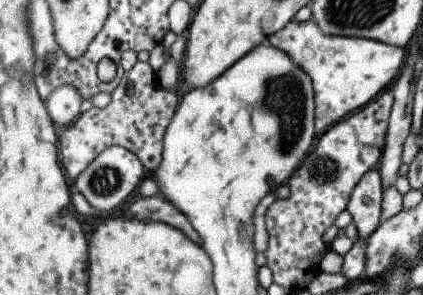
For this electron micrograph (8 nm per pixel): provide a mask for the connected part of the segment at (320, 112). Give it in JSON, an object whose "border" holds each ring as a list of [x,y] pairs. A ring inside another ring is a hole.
{"border":[[[290,20],[284,28],[268,36],[266,44],[284,52],[300,72],[310,78],[310,86],[314,92],[314,134],[320,138],[328,128],[338,124],[340,120],[352,116],[368,106],[376,94],[380,94],[390,80],[398,74],[400,64],[404,60],[404,50],[386,46],[374,40],[364,38],[346,38],[346,36],[328,36],[322,34],[314,20],[296,22]]]}

